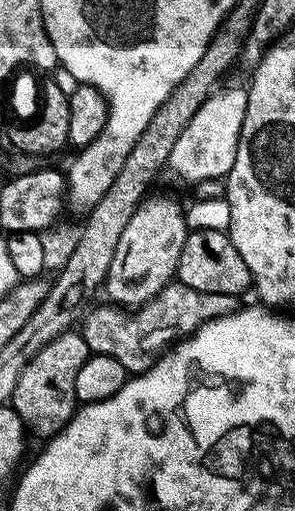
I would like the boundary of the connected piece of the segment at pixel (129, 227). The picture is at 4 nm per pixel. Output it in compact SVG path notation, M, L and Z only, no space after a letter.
M145 198L134 217L130 217L102 284L102 291L121 309L135 309L149 303L162 288L173 282L183 243L190 232L182 207L172 199L152 198Z

